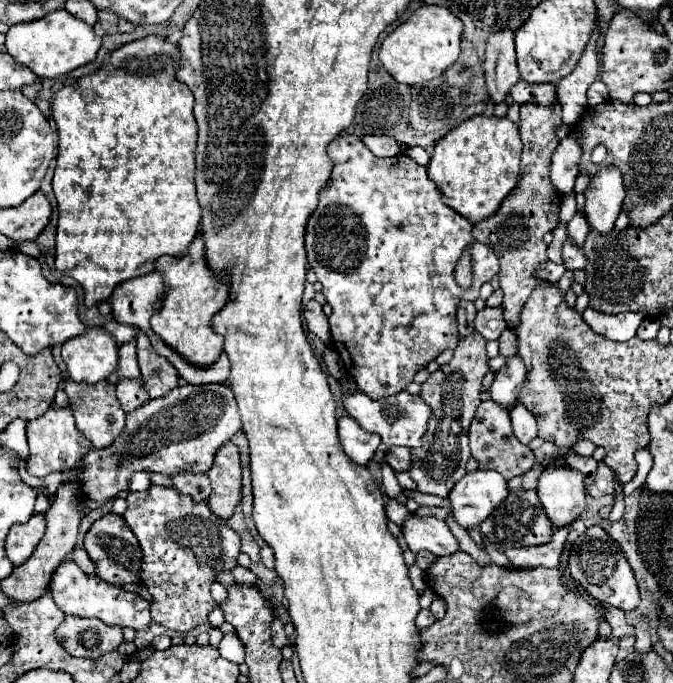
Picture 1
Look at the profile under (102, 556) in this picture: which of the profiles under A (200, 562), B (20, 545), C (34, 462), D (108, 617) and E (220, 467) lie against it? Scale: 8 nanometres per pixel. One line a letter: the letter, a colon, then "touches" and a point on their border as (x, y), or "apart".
A: touches (138, 545)
B: apart
C: apart
D: touches (107, 581)
E: apart

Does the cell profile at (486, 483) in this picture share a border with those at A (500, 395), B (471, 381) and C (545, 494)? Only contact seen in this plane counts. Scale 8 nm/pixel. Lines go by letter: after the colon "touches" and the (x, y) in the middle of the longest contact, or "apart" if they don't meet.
A: apart
B: touches (455, 483)
C: apart

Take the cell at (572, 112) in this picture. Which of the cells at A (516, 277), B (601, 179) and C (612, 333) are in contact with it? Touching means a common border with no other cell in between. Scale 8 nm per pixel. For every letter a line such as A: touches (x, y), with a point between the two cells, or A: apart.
A: touches (561, 110)
B: apart
C: apart

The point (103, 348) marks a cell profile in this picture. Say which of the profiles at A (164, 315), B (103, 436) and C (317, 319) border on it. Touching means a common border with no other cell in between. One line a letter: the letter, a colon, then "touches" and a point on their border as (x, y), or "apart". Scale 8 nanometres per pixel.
A: apart
B: touches (86, 381)
C: apart

